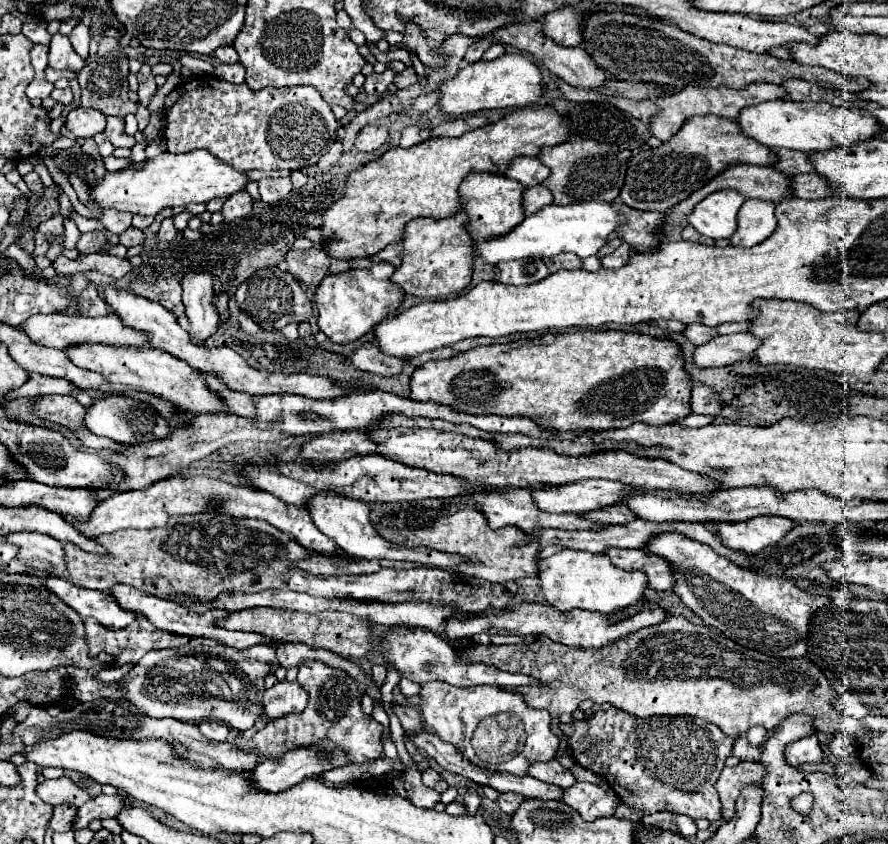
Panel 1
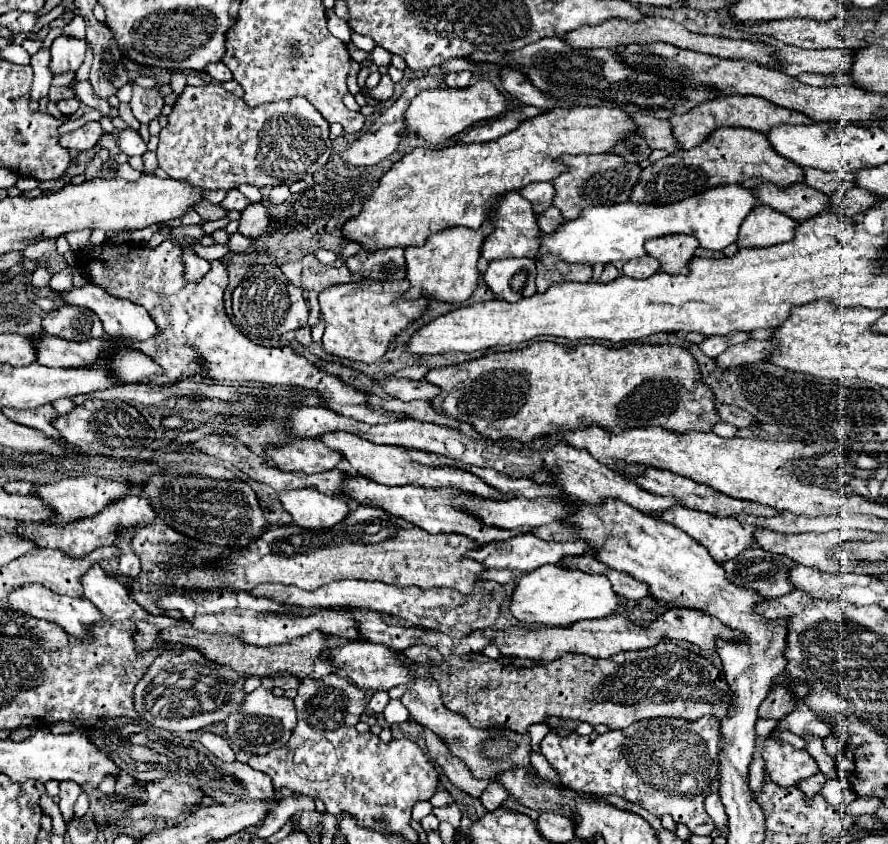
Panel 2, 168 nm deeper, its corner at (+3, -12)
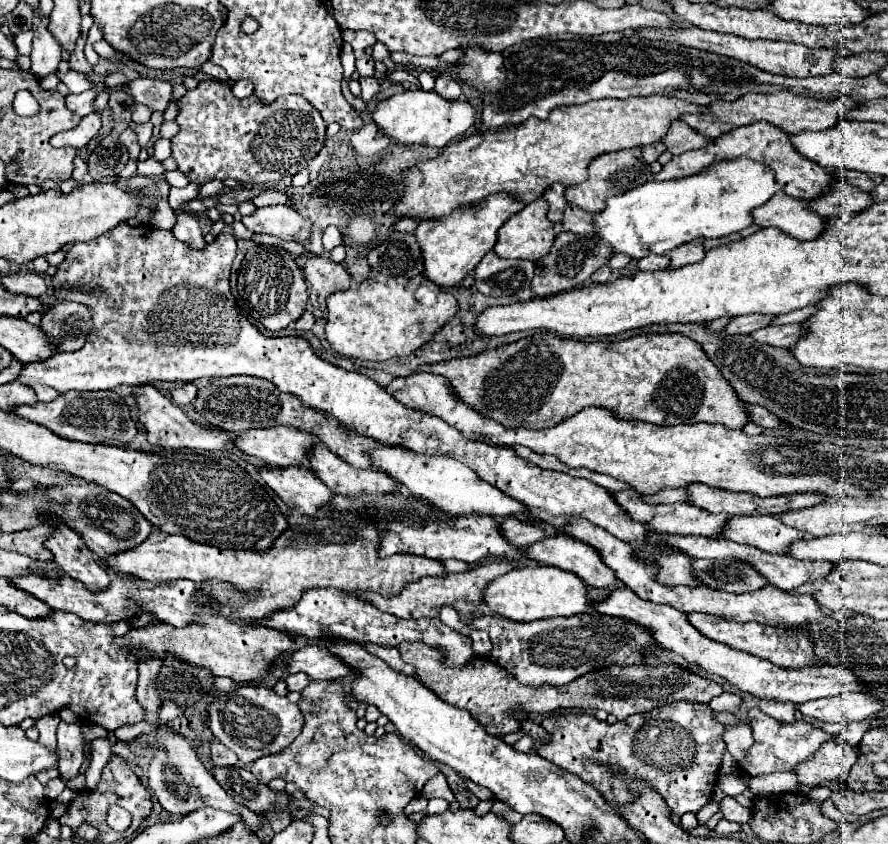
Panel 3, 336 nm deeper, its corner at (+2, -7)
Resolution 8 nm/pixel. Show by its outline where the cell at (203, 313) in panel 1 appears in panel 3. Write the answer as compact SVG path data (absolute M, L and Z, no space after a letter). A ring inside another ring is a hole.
M179 212L179 214L177 214L177 222L175 222L175 226L173 226L173 234L175 234L179 240L191 244L193 248L203 248L203 244L205 244L197 220L195 220L191 214L187 214L187 212Z

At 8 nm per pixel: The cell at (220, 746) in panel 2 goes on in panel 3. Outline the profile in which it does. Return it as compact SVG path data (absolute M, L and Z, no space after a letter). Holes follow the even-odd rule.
M217 740L211 742L211 762L219 768L225 768L225 766L237 766L237 756L225 748L223 744L219 744Z

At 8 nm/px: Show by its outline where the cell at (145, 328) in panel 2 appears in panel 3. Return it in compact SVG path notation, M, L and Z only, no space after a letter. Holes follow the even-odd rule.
M25 270L3 276L1 284L11 294L23 294L23 296L35 296L35 298L39 298L41 294L51 290L51 288L45 286L45 282L43 282L43 278L39 274L25 272Z

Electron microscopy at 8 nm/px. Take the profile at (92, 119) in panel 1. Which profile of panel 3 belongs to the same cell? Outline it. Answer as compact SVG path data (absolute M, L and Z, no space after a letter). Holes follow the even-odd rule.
M95 112L95 114L89 114L89 116L81 118L81 122L79 122L75 128L55 134L49 142L51 142L51 146L55 146L55 148L73 146L73 148L81 150L81 148L85 148L87 142L99 132L99 128L101 128L101 116Z

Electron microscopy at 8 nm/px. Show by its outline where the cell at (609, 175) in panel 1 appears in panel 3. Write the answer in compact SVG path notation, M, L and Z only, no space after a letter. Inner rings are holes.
M633 148L633 150L621 150L621 152L615 152L615 154L603 154L599 158L595 158L589 166L589 178L575 186L575 188L567 188L567 194L565 198L591 212L591 214L597 214L605 208L605 200L613 194L621 194L625 190L631 190L631 188L637 188L641 184L645 184L647 180L651 180L651 170L649 170L649 164L645 164L643 160L643 154L641 154L641 148Z

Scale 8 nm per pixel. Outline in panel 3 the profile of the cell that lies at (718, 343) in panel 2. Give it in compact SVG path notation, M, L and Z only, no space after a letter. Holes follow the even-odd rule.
M747 314L733 318L729 326L725 328L729 334L751 334L767 324L773 324L773 316L761 316L761 314Z

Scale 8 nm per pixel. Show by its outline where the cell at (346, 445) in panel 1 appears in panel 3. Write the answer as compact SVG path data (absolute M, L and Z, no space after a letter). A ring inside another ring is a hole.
M275 426L239 434L235 436L233 446L243 454L263 460L267 466L287 468L307 462L313 438L309 432L293 426Z

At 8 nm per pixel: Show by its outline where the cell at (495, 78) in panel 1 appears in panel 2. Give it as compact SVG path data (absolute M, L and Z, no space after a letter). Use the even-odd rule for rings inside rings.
M480 79L474 85L462 87L462 89L448 89L448 87L426 89L426 91L420 91L412 99L412 103L406 111L406 125L408 125L408 131L414 131L416 135L424 137L428 143L436 145L448 137L458 135L460 131L464 131L466 127L470 127L474 123L498 117L502 111L506 111L506 105L508 105L508 101L506 101L504 93L500 93L486 79Z

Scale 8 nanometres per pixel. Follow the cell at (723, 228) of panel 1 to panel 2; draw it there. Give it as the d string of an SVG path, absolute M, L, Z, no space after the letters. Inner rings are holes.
M722 185L718 189L710 189L706 193L694 195L678 205L634 205L630 201L622 205L598 205L588 207L580 213L580 217L572 221L564 221L552 233L540 235L540 249L544 253L558 255L562 261L570 265L598 265L598 263L614 263L628 261L634 257L642 257L644 241L662 235L684 233L692 235L700 241L700 247L720 251L736 241L738 229L746 215L756 207L756 199L752 193L738 185Z

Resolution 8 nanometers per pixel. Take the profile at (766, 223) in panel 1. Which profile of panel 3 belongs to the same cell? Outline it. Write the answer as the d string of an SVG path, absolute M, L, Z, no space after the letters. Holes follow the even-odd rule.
M785 192L775 194L767 204L755 208L755 224L761 228L775 226L799 240L815 240L825 230L825 220L813 212L803 200L791 198Z

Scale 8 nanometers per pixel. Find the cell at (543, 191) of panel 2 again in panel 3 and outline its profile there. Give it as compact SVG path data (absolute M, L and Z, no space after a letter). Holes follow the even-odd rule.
M553 184L545 194L543 198L549 202L549 220L553 224L559 224L561 218L563 218L563 210L567 206L567 200L565 200L565 186L563 184Z

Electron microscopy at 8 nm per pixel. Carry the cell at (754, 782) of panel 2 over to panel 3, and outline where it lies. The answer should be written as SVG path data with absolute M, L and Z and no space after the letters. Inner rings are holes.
M739 722L735 726L725 726L723 742L727 744L727 750L731 752L731 756L735 758L735 762L741 764L743 756L747 754L747 748L751 748L751 744L753 744L751 726L745 724L745 722Z

